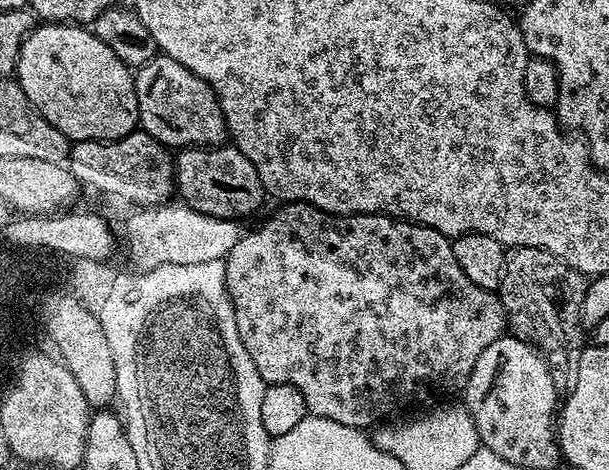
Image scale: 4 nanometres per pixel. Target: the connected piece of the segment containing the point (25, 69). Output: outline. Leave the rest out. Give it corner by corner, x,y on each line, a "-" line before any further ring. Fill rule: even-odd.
40,23
26,35
19,51
17,69
19,91
51,124
61,130
67,139
77,140
119,140
136,131
139,122
135,77
132,69
101,38
97,38
90,27
78,24

